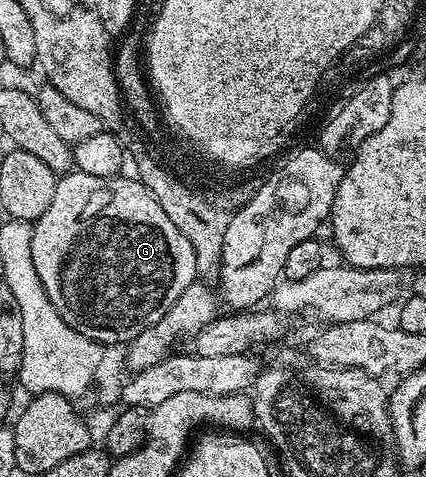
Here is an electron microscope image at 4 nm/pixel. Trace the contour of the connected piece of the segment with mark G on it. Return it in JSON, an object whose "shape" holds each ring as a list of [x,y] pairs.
{"shape":[[[79,170],[65,173],[59,179],[56,194],[52,194],[52,202],[48,205],[48,210],[44,210],[44,214],[40,214],[40,218],[33,221],[32,225],[31,262],[35,266],[36,274],[39,276],[52,306],[55,307],[60,318],[68,326],[76,329],[85,338],[95,340],[96,343],[103,346],[110,344],[129,345],[131,340],[136,339],[144,330],[148,330],[148,326],[160,322],[160,318],[164,318],[164,314],[168,314],[168,310],[172,310],[176,298],[180,298],[180,294],[184,294],[184,290],[188,290],[188,286],[195,283],[198,276],[196,250],[192,248],[192,243],[188,242],[188,238],[176,226],[176,222],[172,222],[172,218],[168,218],[168,214],[157,196],[151,194],[137,178],[130,177],[129,180],[126,174],[114,177],[96,177]]]}

